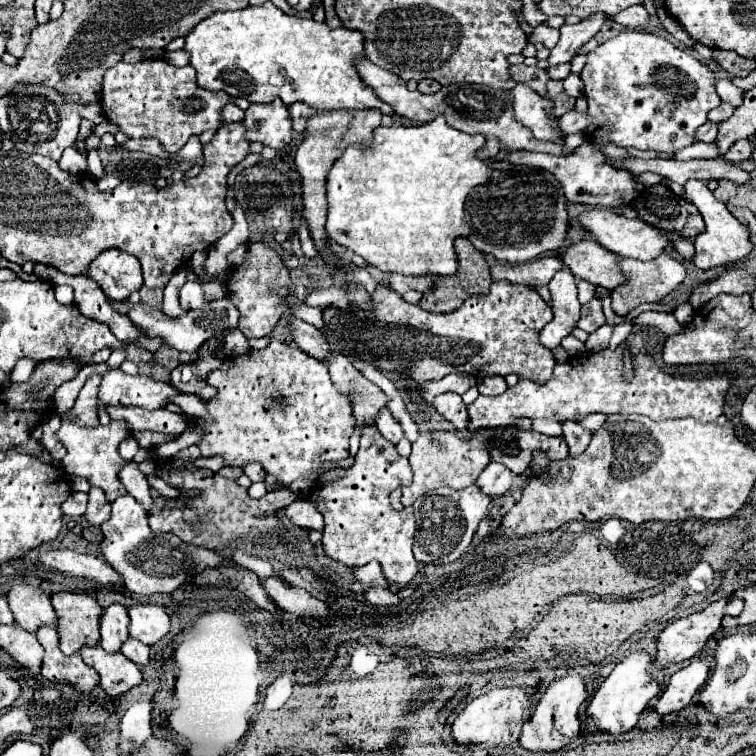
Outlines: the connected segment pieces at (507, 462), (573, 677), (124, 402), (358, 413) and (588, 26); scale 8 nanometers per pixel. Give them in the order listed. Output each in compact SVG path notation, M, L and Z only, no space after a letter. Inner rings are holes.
M517 427L497 429L497 439L489 443L491 459L503 463L515 475L523 475L531 465L533 451L545 451L549 461L567 457L567 443L563 437L547 437L535 431L519 431Z
M567 669L567 675L563 679L557 679L547 687L543 699L531 713L531 719L521 729L519 745L533 753L537 753L537 751L553 753L553 751L561 751L561 749L569 747L573 743L573 739L579 735L577 713L585 699L587 699L587 691L585 691L583 679L579 677L579 673L575 669Z
M113 369L103 375L99 387L99 405L119 405L119 407L143 407L161 409L179 391L169 383L155 381L145 375L127 375L121 369Z
M335 353L329 361L329 373L331 381L337 385L337 391L343 393L345 397L351 399L351 407L356 418L357 425L353 435L349 439L350 456L355 456L359 449L361 431L365 421L369 424L375 423L375 417L381 407L387 405L387 395L367 381L351 363L345 355Z
M593 13L591 19L587 19L587 21L581 21L575 25L563 25L561 39L547 57L549 67L555 67L559 63L569 63L577 55L577 51L601 29L603 23L605 23L603 13Z

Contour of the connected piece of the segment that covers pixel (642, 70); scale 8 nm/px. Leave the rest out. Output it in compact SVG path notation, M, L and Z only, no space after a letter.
M623 31L621 35L601 43L597 49L587 53L581 79L585 83L585 95L589 101L587 112L571 110L559 118L559 125L565 135L583 133L587 139L601 145L613 143L617 147L675 153L693 143L695 131L707 121L707 113L721 103L715 91L717 75L687 51L677 49L667 39L651 33Z

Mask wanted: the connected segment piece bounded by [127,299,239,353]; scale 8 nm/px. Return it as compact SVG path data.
M227 299L213 301L213 303L205 305L205 309L199 309L199 311L187 311L179 319L169 319L163 311L157 311L151 305L135 305L127 317L133 321L133 325L143 327L149 337L161 337L167 345L171 345L177 351L195 351L195 353L209 339L225 339L225 335L229 331L233 331L233 329L239 327L237 325L239 311Z

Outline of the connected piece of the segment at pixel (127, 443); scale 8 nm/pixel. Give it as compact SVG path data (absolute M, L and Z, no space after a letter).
M128 437L118 447L119 454L125 460L132 460L139 449L138 443L132 438Z

